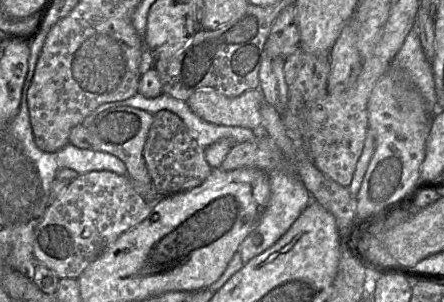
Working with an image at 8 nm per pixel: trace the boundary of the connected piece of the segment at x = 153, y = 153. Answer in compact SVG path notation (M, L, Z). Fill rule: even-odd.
M160 110L154 114L143 156L159 197L195 188L201 185L212 171L205 159L205 149L190 136L182 119L169 110Z

